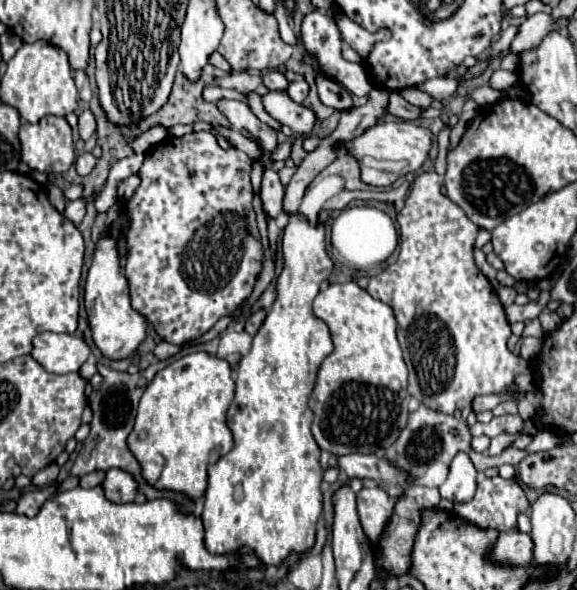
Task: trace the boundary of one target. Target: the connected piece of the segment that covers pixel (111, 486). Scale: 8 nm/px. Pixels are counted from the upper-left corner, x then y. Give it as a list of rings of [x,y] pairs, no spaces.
[[[111,468],[105,474],[103,490],[109,500],[113,502],[133,502],[137,498],[137,482],[129,472],[123,472],[121,468]]]

